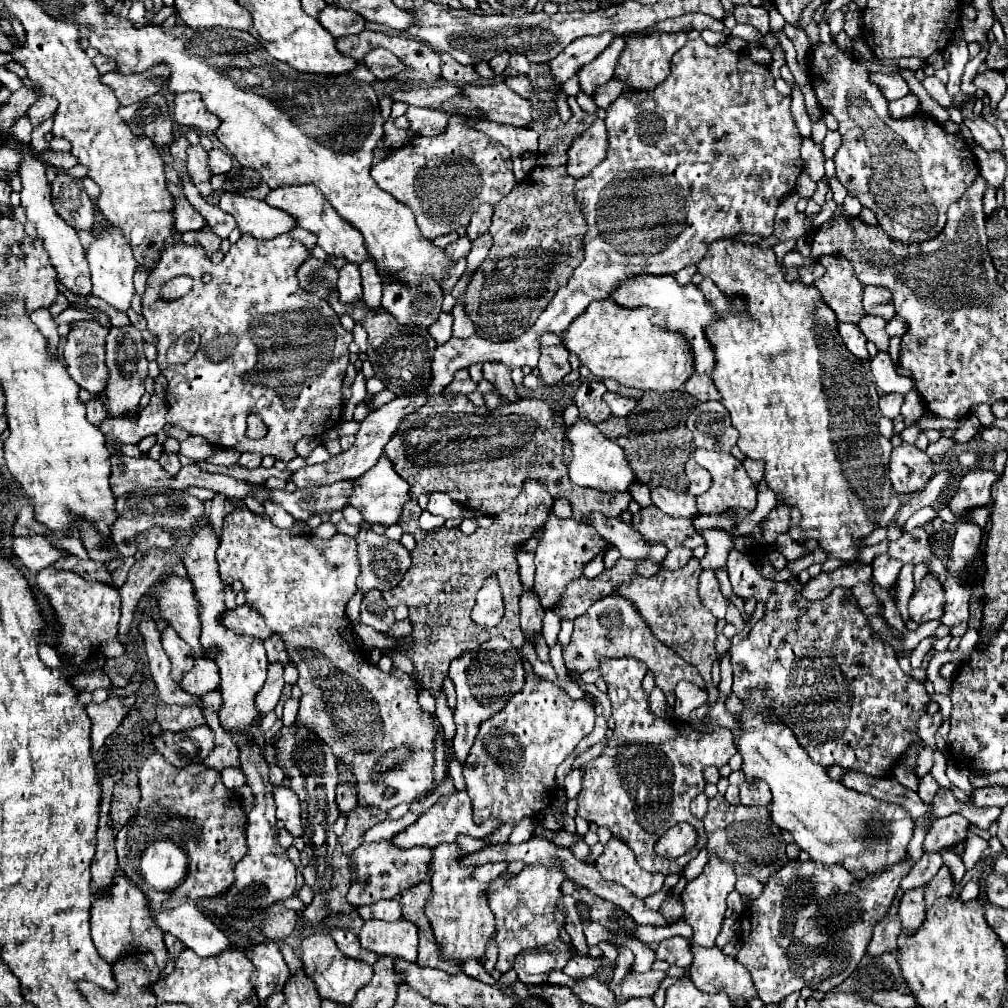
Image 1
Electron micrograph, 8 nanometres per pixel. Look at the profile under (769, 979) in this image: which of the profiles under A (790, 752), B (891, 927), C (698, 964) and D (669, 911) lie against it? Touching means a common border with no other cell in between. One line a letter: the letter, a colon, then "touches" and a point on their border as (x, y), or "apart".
A: touches (883, 870)
B: touches (873, 930)
C: touches (750, 975)
D: apart

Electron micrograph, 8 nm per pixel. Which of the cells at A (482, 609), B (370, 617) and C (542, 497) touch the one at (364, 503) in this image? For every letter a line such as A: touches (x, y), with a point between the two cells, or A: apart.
A: apart
B: apart
C: touches (402, 509)

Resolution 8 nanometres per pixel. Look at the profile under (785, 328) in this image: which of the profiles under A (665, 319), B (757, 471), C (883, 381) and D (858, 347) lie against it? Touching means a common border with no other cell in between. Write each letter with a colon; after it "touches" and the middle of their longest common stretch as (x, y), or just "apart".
A: touches (711, 344)
B: touches (760, 460)
C: touches (871, 375)
D: touches (846, 346)

